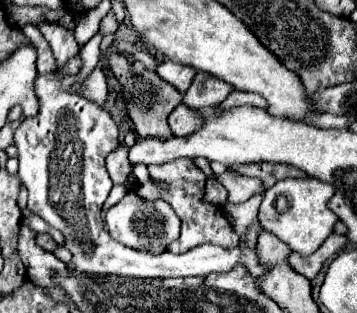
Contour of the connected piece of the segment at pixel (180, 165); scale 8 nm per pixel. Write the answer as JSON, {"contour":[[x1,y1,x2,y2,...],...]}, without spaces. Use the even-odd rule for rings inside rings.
{"contour":[[176,158,176,160,172,160,172,162,160,164,160,166,148,166,148,172,150,172,150,176,154,176,156,180,164,180,164,182,168,184,168,192,166,192,166,194,160,194,158,188,152,186,152,184,140,184,140,186,136,188,136,192,138,192,144,200,156,200,156,198,166,200,166,202,174,208,174,212,178,214,178,218,182,220,180,238,168,246,170,252,181,254,188,252,190,248,200,246,200,244,216,244,216,246,225,249,232,249,238,246,238,236,236,236,232,224,228,222,228,218,224,216,222,206,208,204,208,202,202,198,202,196,204,196,204,180,206,180,206,174,194,164,192,158]]}

